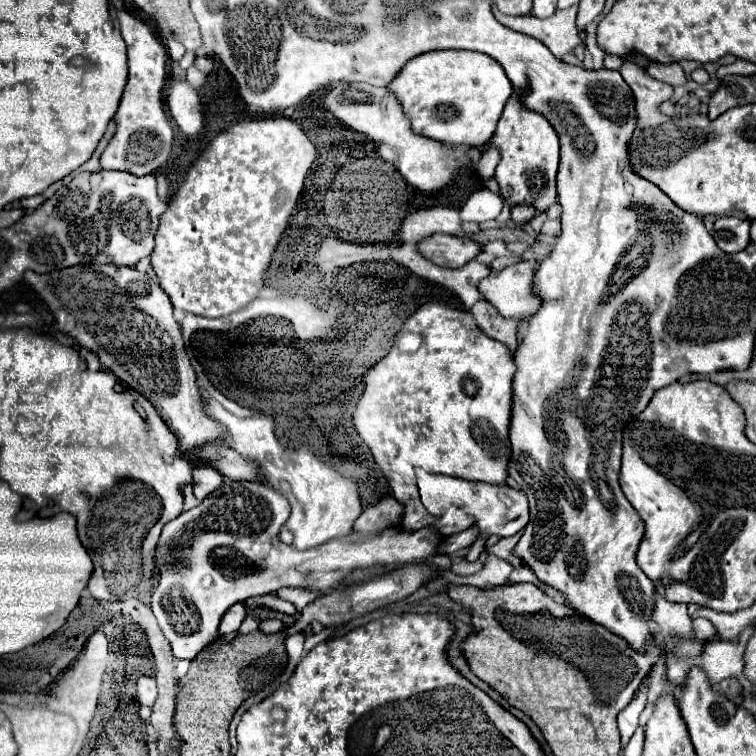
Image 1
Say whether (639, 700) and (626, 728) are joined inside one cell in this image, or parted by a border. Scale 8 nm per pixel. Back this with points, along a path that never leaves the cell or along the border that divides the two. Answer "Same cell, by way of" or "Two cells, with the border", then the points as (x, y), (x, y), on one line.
Same cell, by way of (623, 722)

